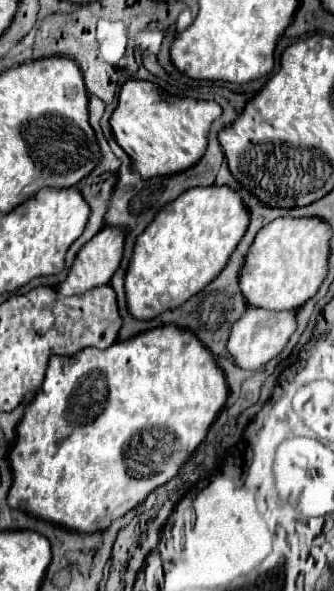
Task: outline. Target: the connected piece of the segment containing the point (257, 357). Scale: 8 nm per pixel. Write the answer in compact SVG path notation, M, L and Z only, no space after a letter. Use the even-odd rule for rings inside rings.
M247 307L245 315L231 329L227 351L231 353L239 367L255 371L265 367L273 357L277 357L285 349L295 331L297 331L295 311L269 311L259 307Z

